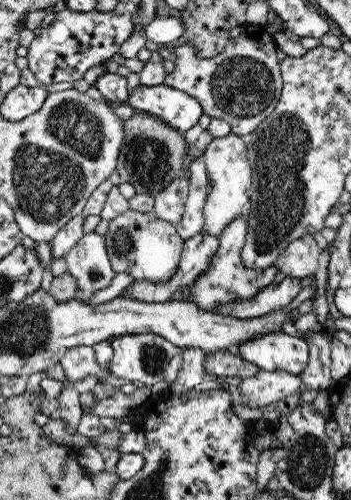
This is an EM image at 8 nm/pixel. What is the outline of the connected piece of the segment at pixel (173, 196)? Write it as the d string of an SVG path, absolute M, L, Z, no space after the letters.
M183 177L173 179L169 187L153 195L153 212L158 218L176 225L182 219L188 195L188 180Z

